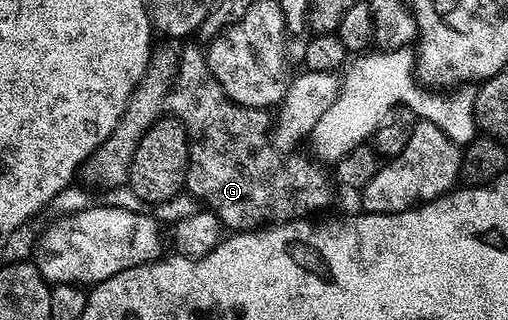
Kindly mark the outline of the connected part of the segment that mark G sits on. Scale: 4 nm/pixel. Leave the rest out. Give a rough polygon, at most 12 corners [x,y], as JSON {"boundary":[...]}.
{"boundary":[[202,46],[166,110],[186,194],[231,233],[330,205],[332,176],[286,157],[270,110],[234,103]]}

